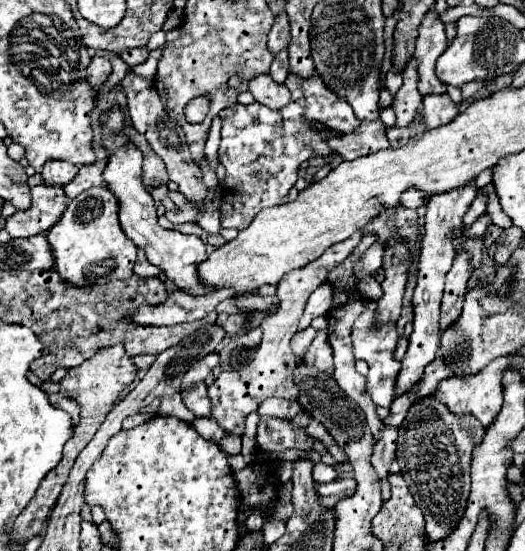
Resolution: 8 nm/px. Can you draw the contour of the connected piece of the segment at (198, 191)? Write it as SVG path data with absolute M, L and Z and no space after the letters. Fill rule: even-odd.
M134 47L134 49L124 49L120 53L122 61L130 67L130 71L126 73L126 77L122 79L120 87L122 91L126 93L126 99L128 99L128 115L132 119L132 125L138 133L142 133L146 137L146 141L150 143L150 147L162 157L162 161L166 163L166 169L168 169L168 175L170 175L170 181L178 183L178 189L180 193L184 193L190 201L194 203L202 203L202 199L206 197L208 193L208 187L202 183L202 169L198 165L194 165L194 161L190 159L190 151L188 151L188 143L186 143L186 135L182 131L182 127L176 125L176 121L170 121L170 117L166 115L164 107L162 107L162 101L158 99L156 91L154 91L154 83L136 75L134 73L134 67L138 63L144 63L146 57L148 57L148 47Z

